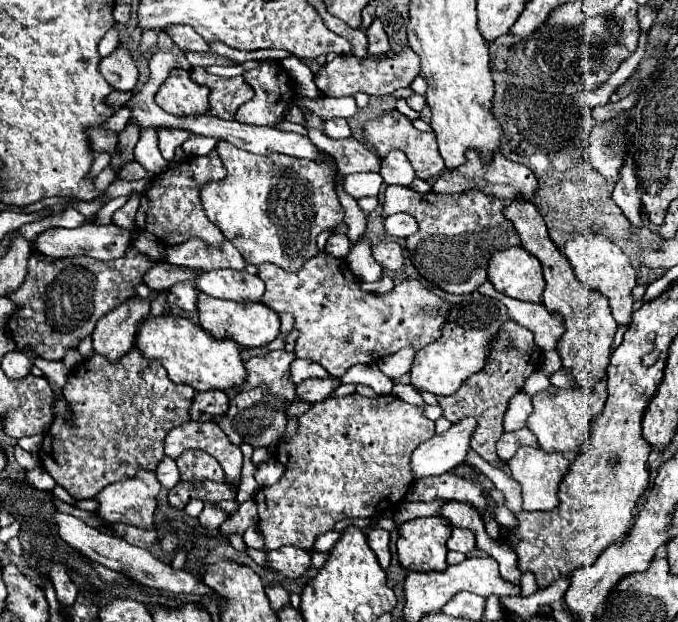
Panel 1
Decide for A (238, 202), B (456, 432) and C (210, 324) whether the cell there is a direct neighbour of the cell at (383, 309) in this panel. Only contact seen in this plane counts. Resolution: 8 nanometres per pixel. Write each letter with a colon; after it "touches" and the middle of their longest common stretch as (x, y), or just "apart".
A: touches (287, 269)
B: apart
C: touches (269, 306)

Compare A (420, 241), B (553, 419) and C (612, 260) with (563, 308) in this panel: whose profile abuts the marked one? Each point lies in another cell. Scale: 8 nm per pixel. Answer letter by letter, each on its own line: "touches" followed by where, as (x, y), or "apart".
A: touches (511, 223)
B: touches (583, 388)
C: touches (590, 289)

